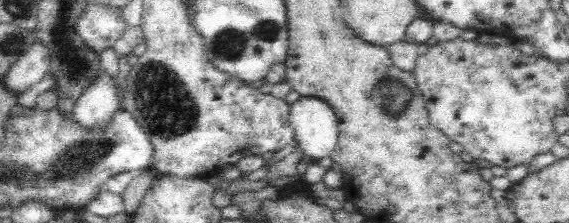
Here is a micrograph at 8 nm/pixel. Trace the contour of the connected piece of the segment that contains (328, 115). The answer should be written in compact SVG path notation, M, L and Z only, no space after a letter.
M301 96L293 102L289 123L301 158L318 162L331 156L338 142L338 125L334 111L315 96Z

